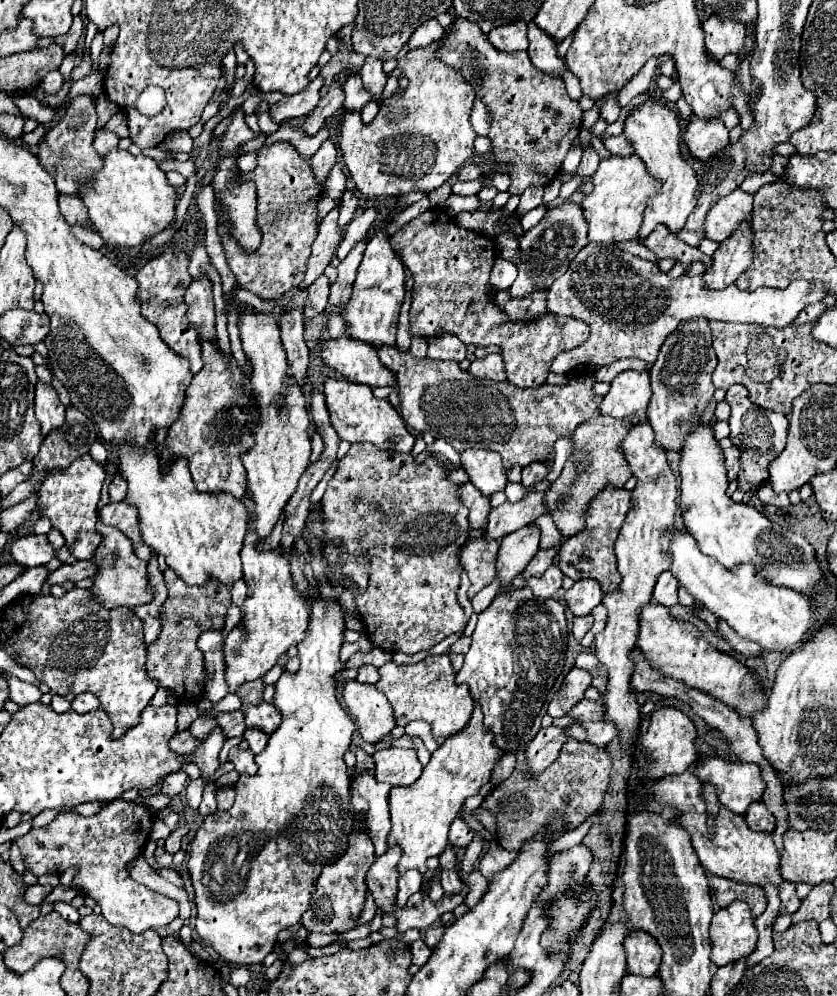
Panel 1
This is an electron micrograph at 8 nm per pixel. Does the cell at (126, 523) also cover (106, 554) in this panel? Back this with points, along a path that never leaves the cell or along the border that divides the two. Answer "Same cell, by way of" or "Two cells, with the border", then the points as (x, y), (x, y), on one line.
Two cells, with the border (99, 517), (104, 524), (118, 528), (132, 543), (134, 554), (140, 560), (147, 561)

